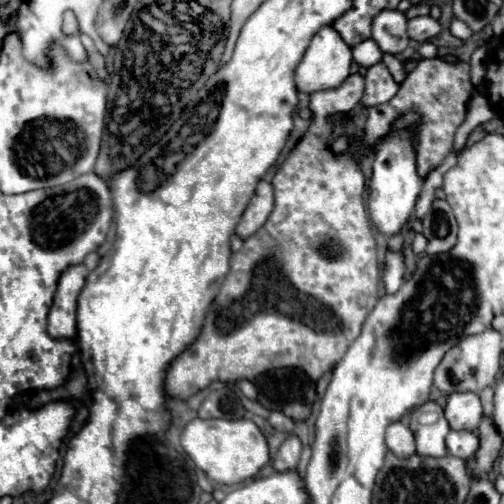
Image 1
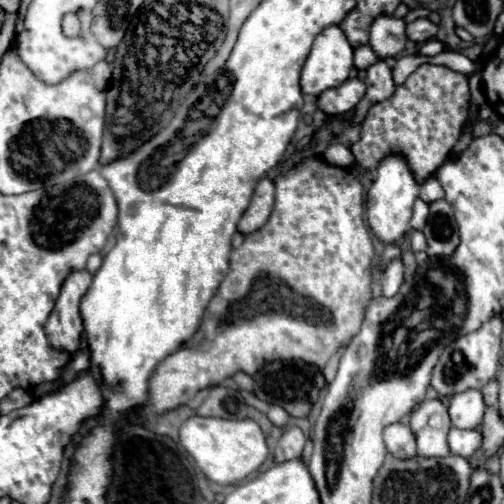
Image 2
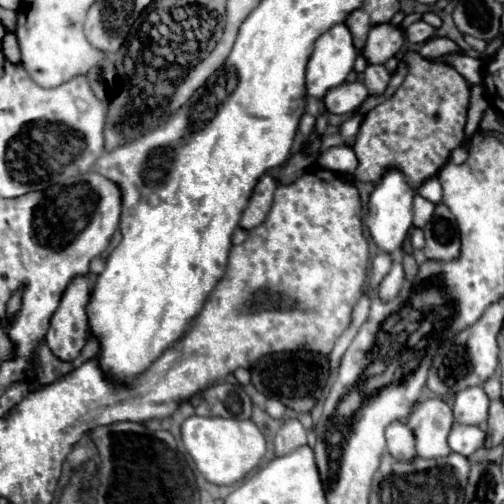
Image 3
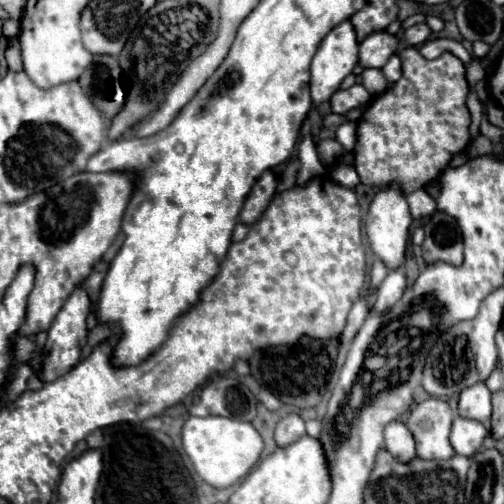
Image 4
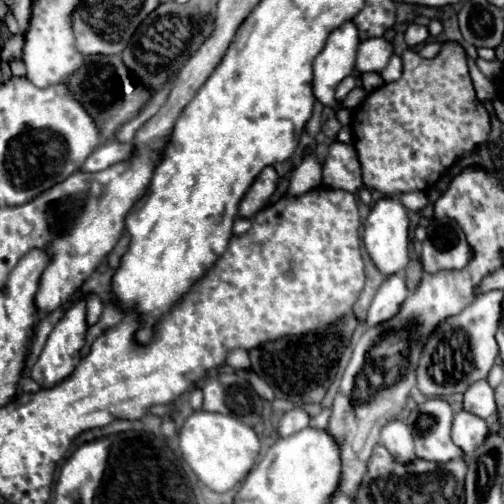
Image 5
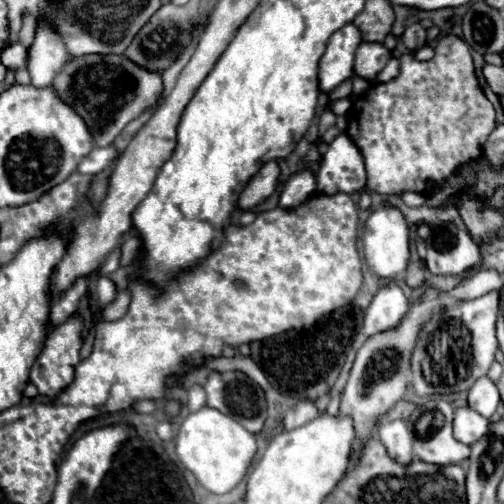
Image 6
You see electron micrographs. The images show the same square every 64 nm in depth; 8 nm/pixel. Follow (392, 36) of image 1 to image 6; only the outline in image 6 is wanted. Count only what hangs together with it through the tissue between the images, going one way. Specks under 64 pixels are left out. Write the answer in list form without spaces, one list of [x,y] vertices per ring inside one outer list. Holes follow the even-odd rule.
[[[362,42],[356,50],[354,74],[364,80],[374,80],[376,74],[384,68],[384,64],[392,58],[390,50],[380,42]]]

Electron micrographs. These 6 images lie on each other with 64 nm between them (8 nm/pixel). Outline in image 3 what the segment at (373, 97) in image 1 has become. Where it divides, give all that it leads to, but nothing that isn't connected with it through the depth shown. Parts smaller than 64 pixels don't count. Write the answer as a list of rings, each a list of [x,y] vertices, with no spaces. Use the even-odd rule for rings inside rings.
[[[368,64],[364,70],[364,84],[372,96],[382,96],[388,88],[390,72],[382,64]],[[354,113],[352,118],[349,118],[341,127],[340,134],[349,147],[354,145],[357,132],[364,116],[362,114]]]

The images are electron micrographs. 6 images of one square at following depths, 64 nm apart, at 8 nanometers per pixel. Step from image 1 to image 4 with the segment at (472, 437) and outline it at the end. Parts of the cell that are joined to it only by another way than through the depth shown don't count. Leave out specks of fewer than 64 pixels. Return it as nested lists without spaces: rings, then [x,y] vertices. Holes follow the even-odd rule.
[[[454,418],[452,424],[452,434],[450,434],[450,444],[456,454],[460,456],[474,456],[480,448],[484,438],[488,436],[488,430],[476,422],[476,420],[464,420],[464,418]]]

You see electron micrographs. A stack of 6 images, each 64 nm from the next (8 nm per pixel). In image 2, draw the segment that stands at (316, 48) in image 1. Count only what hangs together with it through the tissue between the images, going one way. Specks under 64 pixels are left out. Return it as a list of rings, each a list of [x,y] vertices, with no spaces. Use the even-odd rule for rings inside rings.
[[[338,26],[324,28],[302,66],[300,88],[304,94],[318,96],[328,88],[340,86],[352,68],[352,46]]]

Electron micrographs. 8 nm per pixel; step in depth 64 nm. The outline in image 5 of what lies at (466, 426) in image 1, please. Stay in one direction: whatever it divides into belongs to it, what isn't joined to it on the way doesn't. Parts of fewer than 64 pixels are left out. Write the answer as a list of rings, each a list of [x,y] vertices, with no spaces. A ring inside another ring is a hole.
[[[478,380],[468,392],[464,392],[464,410],[480,418],[488,418],[496,412],[494,390],[486,380]]]

